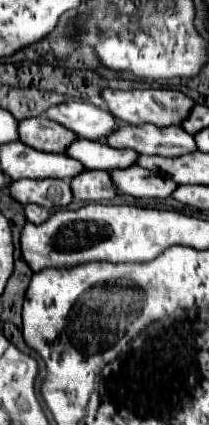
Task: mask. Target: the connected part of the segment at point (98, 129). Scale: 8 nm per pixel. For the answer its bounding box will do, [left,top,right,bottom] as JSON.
[47,102,117,140]

